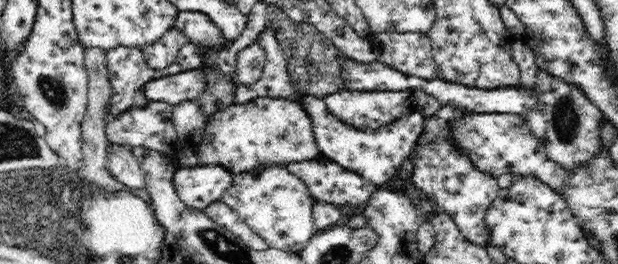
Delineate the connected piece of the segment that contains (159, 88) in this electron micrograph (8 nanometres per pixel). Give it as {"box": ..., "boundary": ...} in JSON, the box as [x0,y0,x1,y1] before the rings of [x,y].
{"box":[143,68,205,106],"boundary":[[[199,68],[149,80],[143,88],[143,93],[150,102],[165,102],[175,106],[181,102],[196,101],[205,88],[205,72]]]}

